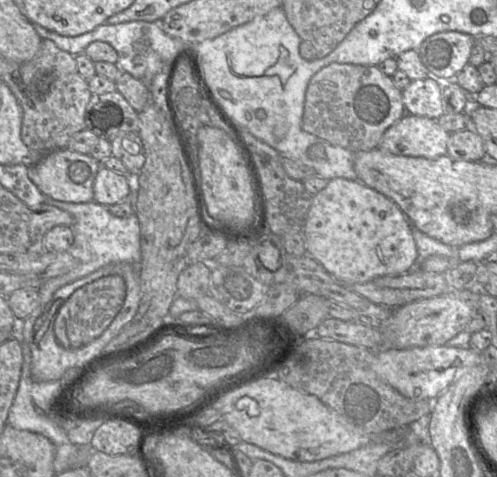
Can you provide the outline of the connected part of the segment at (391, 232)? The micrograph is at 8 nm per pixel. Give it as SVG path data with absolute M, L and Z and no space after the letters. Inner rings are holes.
M357 179L328 180L324 189L312 195L303 233L307 254L343 285L404 274L417 258L412 225L406 215L391 199Z

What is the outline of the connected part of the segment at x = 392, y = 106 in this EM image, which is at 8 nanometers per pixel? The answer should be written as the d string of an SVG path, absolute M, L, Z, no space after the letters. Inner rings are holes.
M332 63L319 70L307 87L302 127L329 143L352 152L379 146L385 131L406 112L402 91L375 65Z

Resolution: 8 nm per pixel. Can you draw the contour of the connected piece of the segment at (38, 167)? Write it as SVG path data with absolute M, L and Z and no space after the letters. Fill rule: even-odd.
M63 148L49 153L38 163L31 165L28 175L44 195L58 201L84 203L94 200L93 185L100 166L101 163L89 154Z

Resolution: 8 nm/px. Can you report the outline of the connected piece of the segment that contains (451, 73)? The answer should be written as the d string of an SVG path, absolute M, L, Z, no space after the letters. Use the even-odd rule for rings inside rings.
M444 31L431 35L417 49L429 76L454 79L468 64L475 38L458 31Z

